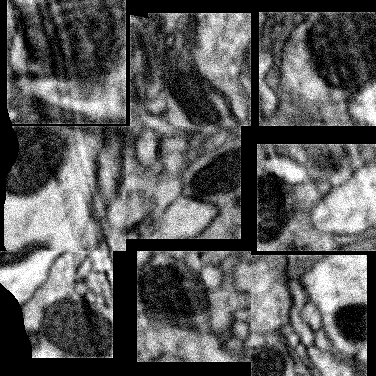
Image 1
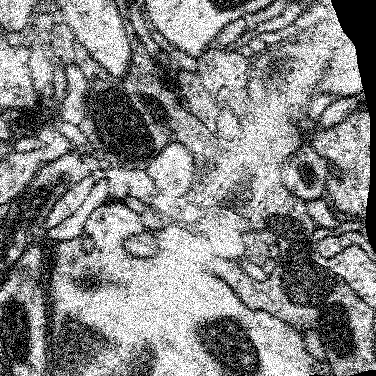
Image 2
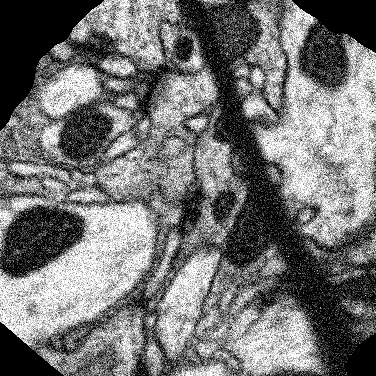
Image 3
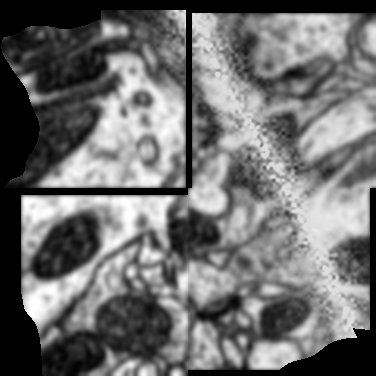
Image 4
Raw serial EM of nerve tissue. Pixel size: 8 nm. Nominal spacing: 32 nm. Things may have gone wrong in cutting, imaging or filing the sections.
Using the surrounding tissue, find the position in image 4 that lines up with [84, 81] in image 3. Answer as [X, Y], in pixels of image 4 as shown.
[257, 358]

